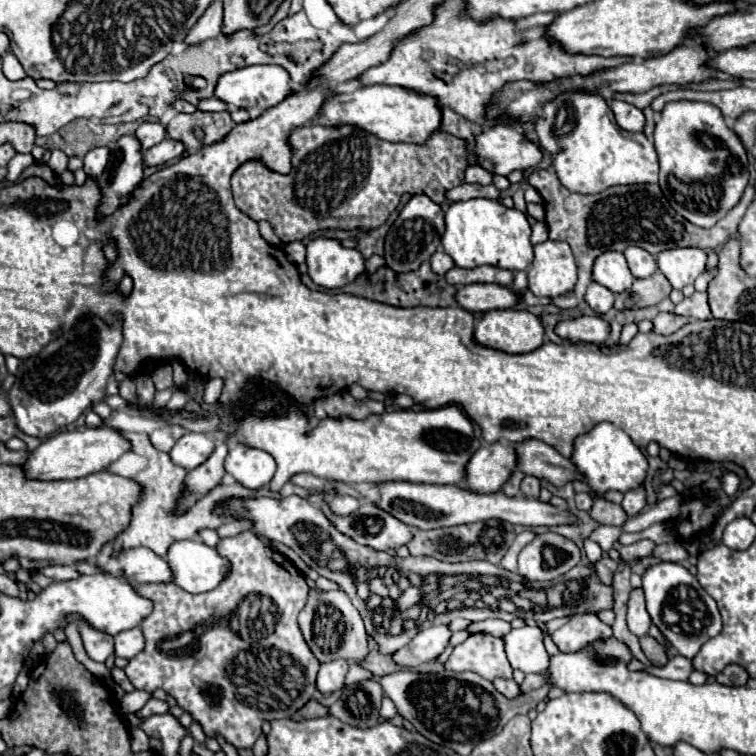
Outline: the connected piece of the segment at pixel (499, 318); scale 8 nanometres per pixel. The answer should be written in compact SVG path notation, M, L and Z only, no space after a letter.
M488 311L474 329L474 339L506 353L530 353L544 341L542 321L530 311Z

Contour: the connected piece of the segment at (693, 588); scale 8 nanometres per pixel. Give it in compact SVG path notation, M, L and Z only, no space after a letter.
M658 563L650 567L642 575L642 589L646 595L646 609L654 625L660 629L660 633L666 637L666 641L678 655L692 659L708 639L716 637L722 631L722 617L716 607L716 601L682 565Z

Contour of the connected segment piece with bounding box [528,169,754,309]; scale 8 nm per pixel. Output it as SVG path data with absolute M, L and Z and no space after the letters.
M536 169L530 175L528 183L544 199L546 225L550 231L550 239L566 241L572 247L572 253L576 257L578 281L576 281L574 289L552 299L552 303L562 309L578 307L584 301L588 283L592 281L592 263L600 253L604 253L608 249L624 251L630 245L638 245L652 255L658 255L660 251L666 251L672 247L716 249L738 231L740 219L744 217L744 211L748 209L748 205L754 199L754 187L748 185L740 203L724 219L720 219L710 229L702 229L702 227L688 223L688 219L684 219L680 213L676 213L656 183L654 185L650 185L650 183L620 185L620 187L608 187L596 195L580 195L580 193L568 191L560 183L556 173L546 171L546 169Z

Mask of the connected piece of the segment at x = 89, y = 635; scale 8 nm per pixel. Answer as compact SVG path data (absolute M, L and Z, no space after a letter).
M76 619L80 637L84 641L86 653L94 659L104 663L108 655L114 653L114 641L110 635L104 635L104 631L96 631L96 627L88 627L88 623L84 623L84 619Z

